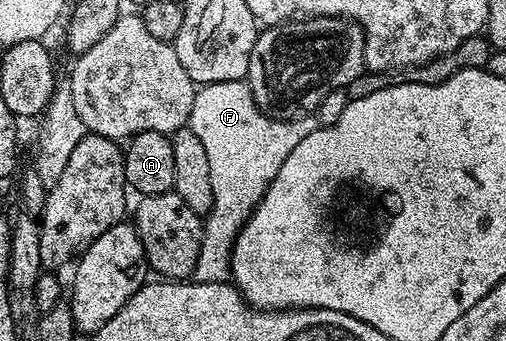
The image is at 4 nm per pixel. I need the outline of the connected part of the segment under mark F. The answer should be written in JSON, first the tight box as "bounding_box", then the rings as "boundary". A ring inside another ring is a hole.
{"bounding_box":[188,81,320,282],"boundary":[[[247,81],[210,82],[201,85],[194,96],[194,108],[188,117],[188,126],[202,140],[202,148],[206,148],[206,156],[210,160],[210,184],[214,188],[214,204],[212,210],[203,219],[204,239],[198,256],[198,264],[194,268],[192,278],[197,282],[228,282],[232,273],[232,247],[240,234],[240,229],[247,224],[256,211],[256,206],[264,198],[272,181],[278,176],[282,164],[286,164],[286,156],[310,136],[310,132],[320,129],[320,119],[316,116],[307,118],[291,118],[284,122],[281,118],[268,118],[256,107]]]}

